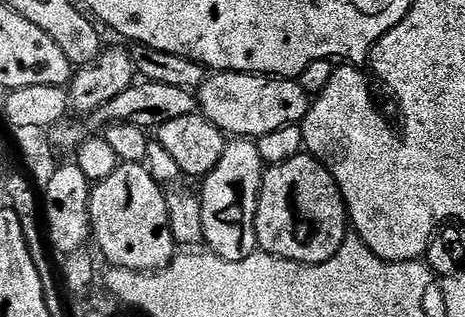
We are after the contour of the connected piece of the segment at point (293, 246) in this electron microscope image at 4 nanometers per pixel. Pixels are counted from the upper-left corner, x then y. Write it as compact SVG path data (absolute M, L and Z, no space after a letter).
M301 153L285 163L271 164L265 170L256 210L256 242L263 254L277 255L280 259L289 259L295 263L325 263L338 253L349 235L350 220L342 193L334 177L317 159Z

